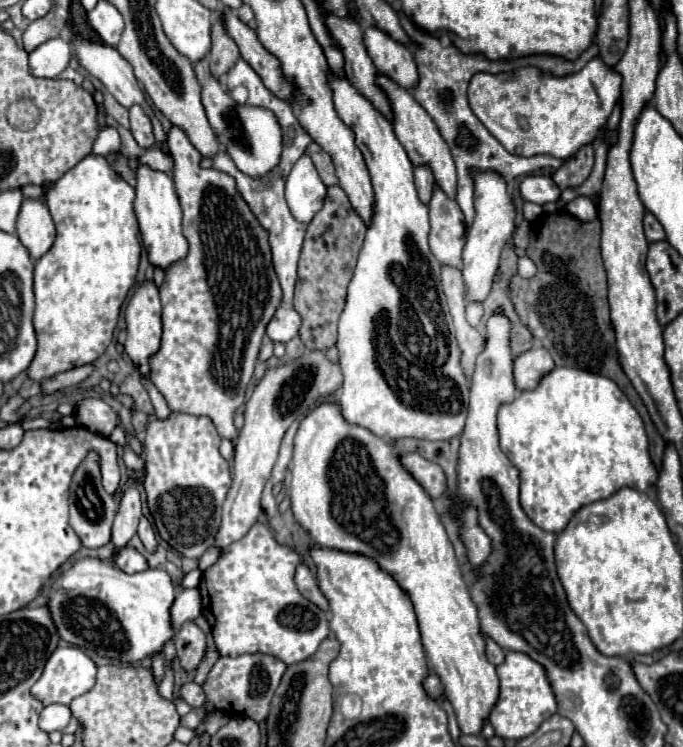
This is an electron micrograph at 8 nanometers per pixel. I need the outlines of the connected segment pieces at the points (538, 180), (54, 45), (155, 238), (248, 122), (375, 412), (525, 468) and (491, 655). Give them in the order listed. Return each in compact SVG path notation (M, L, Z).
M529 175L521 183L521 195L523 195L525 201L531 201L531 203L537 203L537 205L545 205L549 201L555 203L561 197L561 189L553 183L551 177Z
M49 39L29 53L29 71L33 77L55 79L71 59L71 47L65 39Z
M139 163L135 177L137 177L135 213L139 219L143 245L147 249L149 261L161 269L167 269L173 261L179 261L187 255L187 241L183 237L183 227L181 227L181 205L175 193L173 179L169 173L155 171L143 163Z
M207 59L197 61L195 65L197 79L201 83L201 99L203 107L207 111L207 119L215 133L223 135L227 141L227 151L233 157L235 165L249 177L263 177L267 175L281 159L283 139L281 139L281 127L275 119L275 115L261 107L249 107L249 105L237 105L231 95L223 89L223 85L209 73Z
M331 75L329 79L331 89L333 89L333 103L335 109L339 113L339 117L355 131L355 143L361 149L369 175L371 175L371 183L373 183L373 195L375 195L375 203L373 203L373 219L367 227L367 235L363 241L363 247L359 251L359 261L355 267L355 275L349 283L349 295L347 295L347 305L345 311L341 313L339 319L339 339L337 339L337 349L339 349L339 365L343 369L343 387L341 387L341 397L337 397L337 403L341 403L341 415L349 425L359 425L369 429L373 435L395 441L395 439L403 439L403 437L415 437L415 439L427 439L427 441L443 441L443 439L451 439L457 437L463 427L465 427L465 419L467 419L467 407L469 407L469 381L463 375L463 369L459 365L459 349L457 349L457 339L455 339L455 329L453 329L453 319L449 315L449 307L447 307L447 299L443 293L443 285L441 285L441 267L437 263L437 259L433 257L431 249L429 249L429 213L427 207L419 201L415 185L413 185L413 165L409 161L409 157L405 155L405 149L401 147L399 139L393 133L391 123L363 97L355 91L355 87L347 81L347 79L339 79L337 75Z
M555 367L535 389L523 391L523 395L519 395L513 403L499 409L497 427L501 451L505 451L513 467L519 471L521 507L527 517L545 531L561 533L583 505L607 499L623 487L647 491L657 483L659 473L649 455L643 421L617 383L603 375Z
M487 639L487 659L493 665L501 665L505 661L505 651L493 639Z

